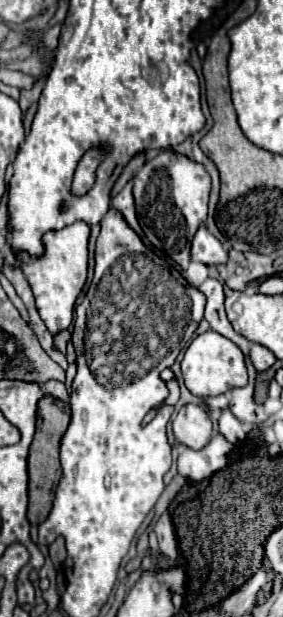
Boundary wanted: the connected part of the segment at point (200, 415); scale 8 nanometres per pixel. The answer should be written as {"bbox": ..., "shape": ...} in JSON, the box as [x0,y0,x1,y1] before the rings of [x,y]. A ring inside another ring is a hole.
{"bbox":[172,405,212,451],"shape":[[[184,405],[172,421],[172,431],[178,443],[194,451],[206,447],[212,439],[212,423],[200,405]]]}

